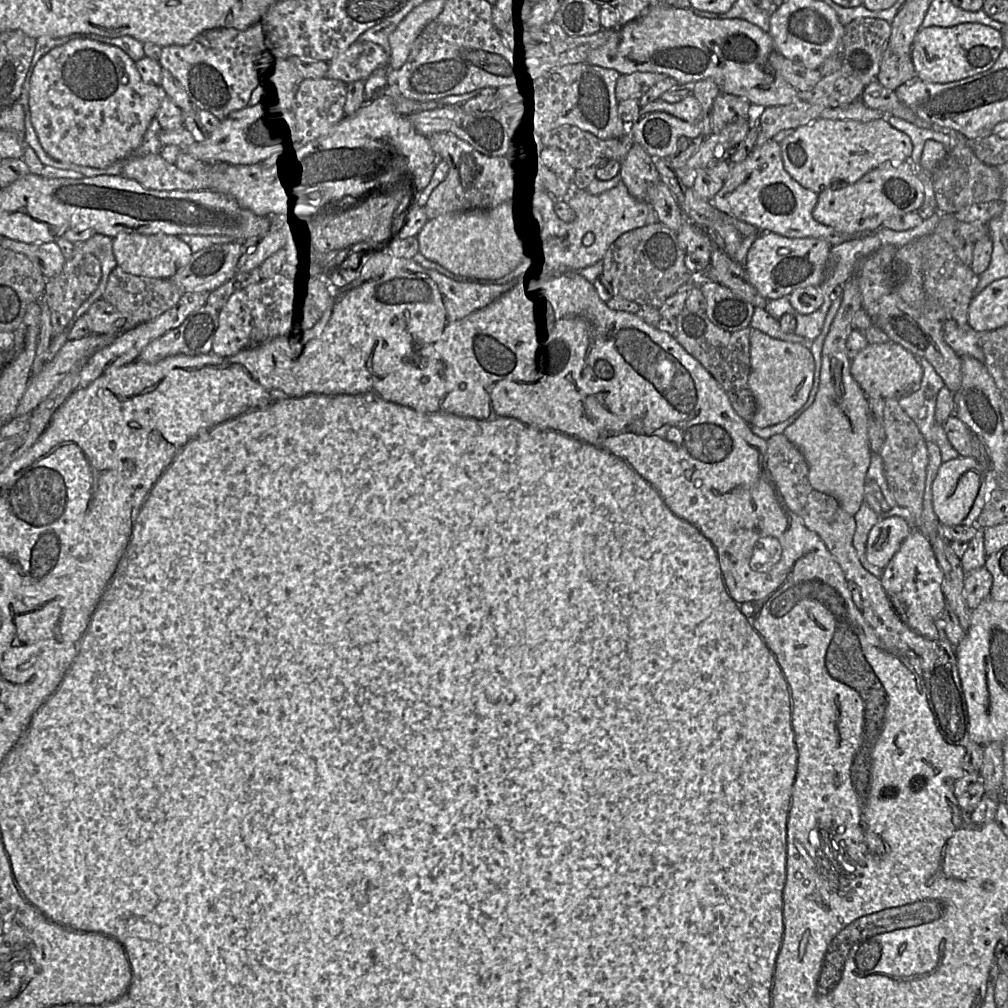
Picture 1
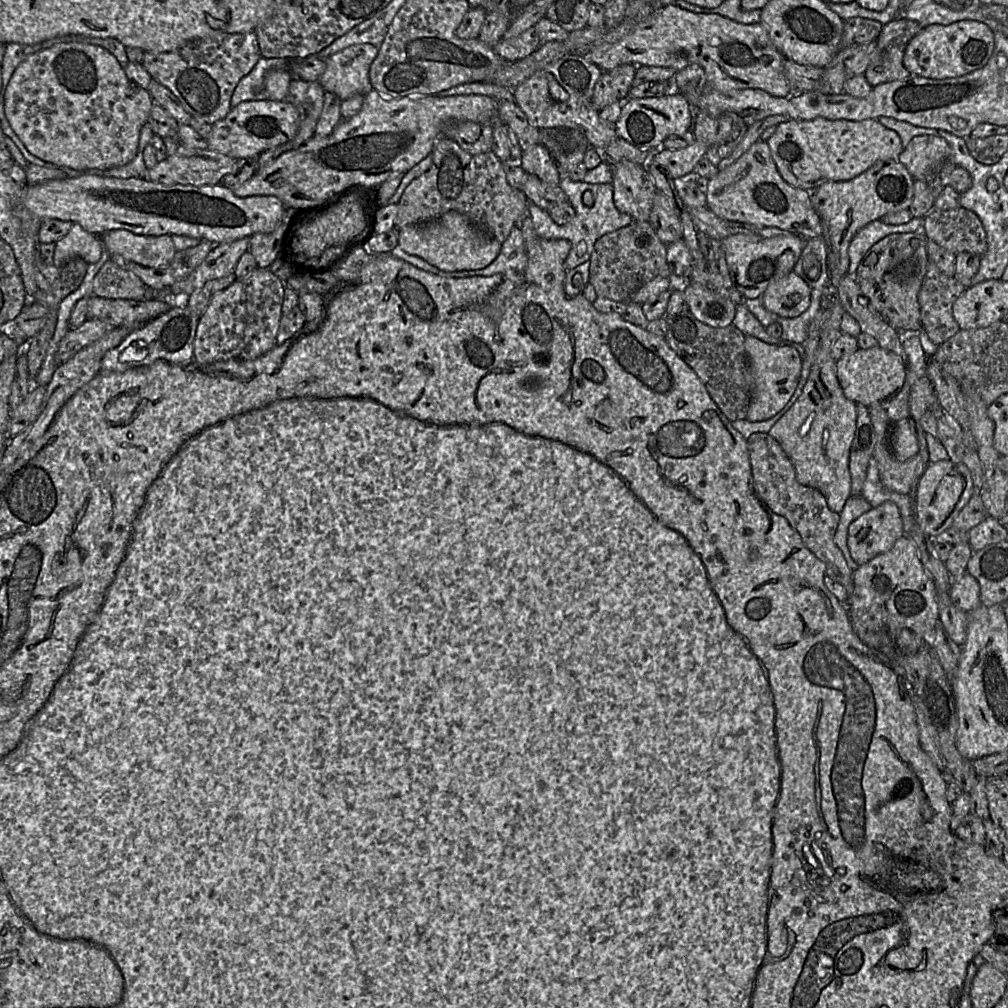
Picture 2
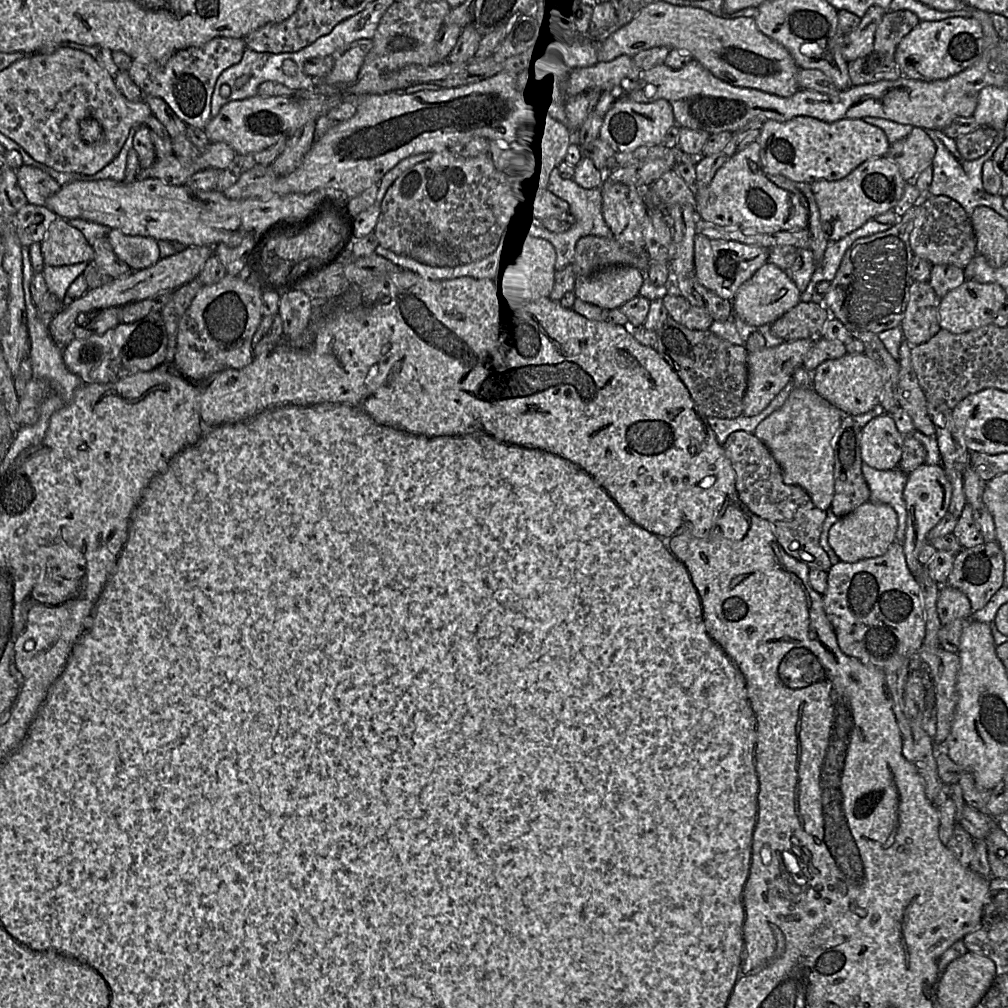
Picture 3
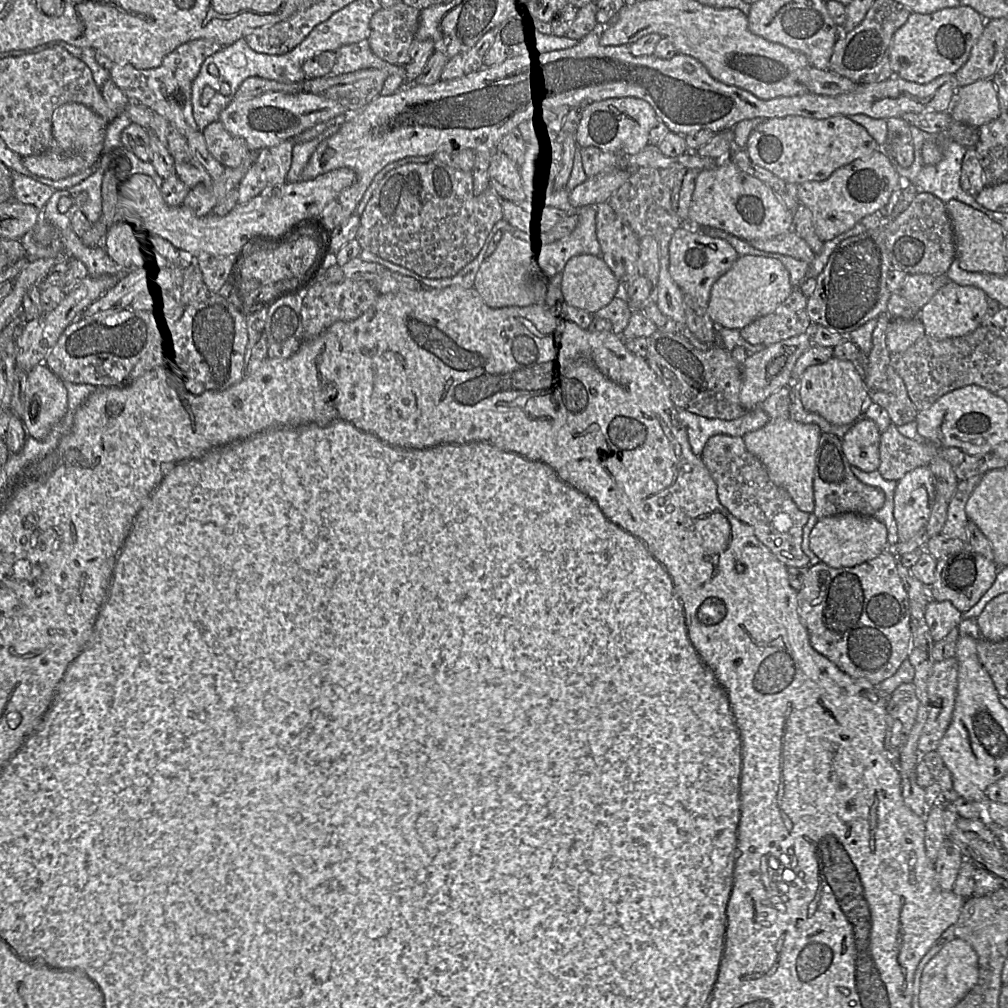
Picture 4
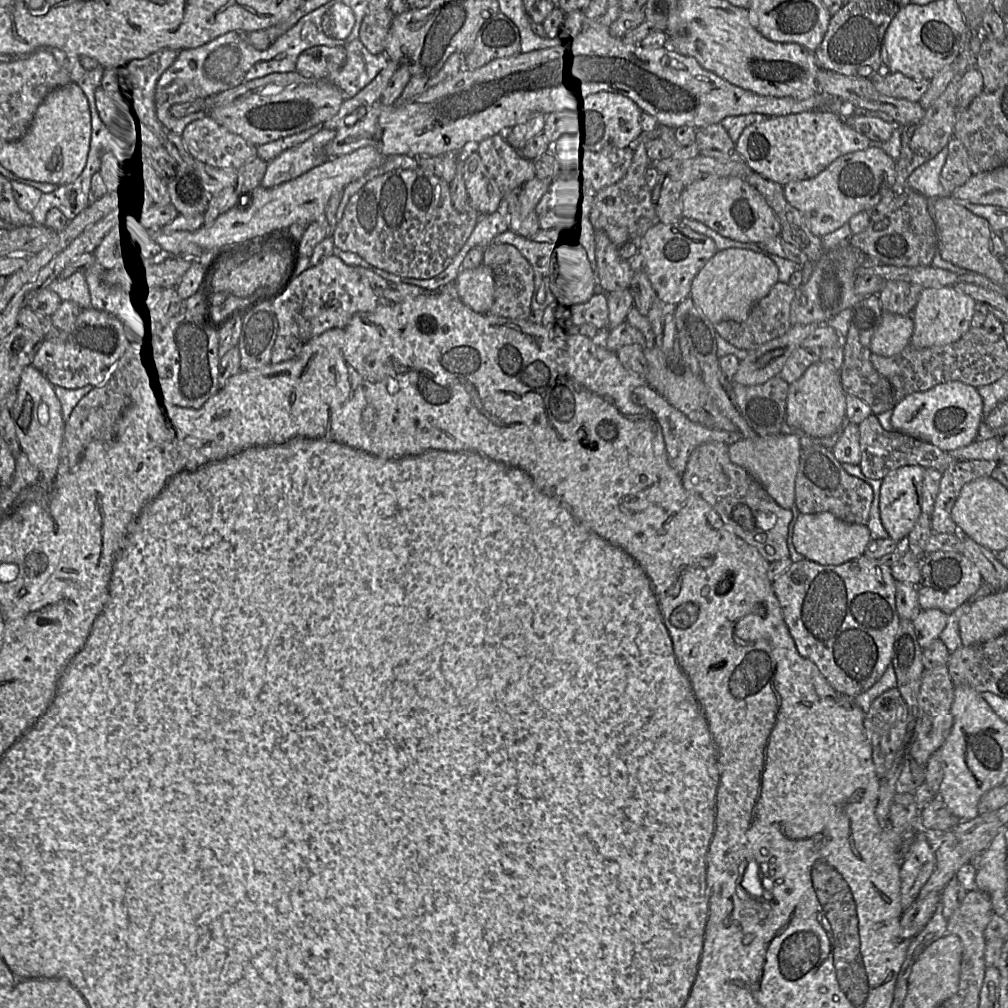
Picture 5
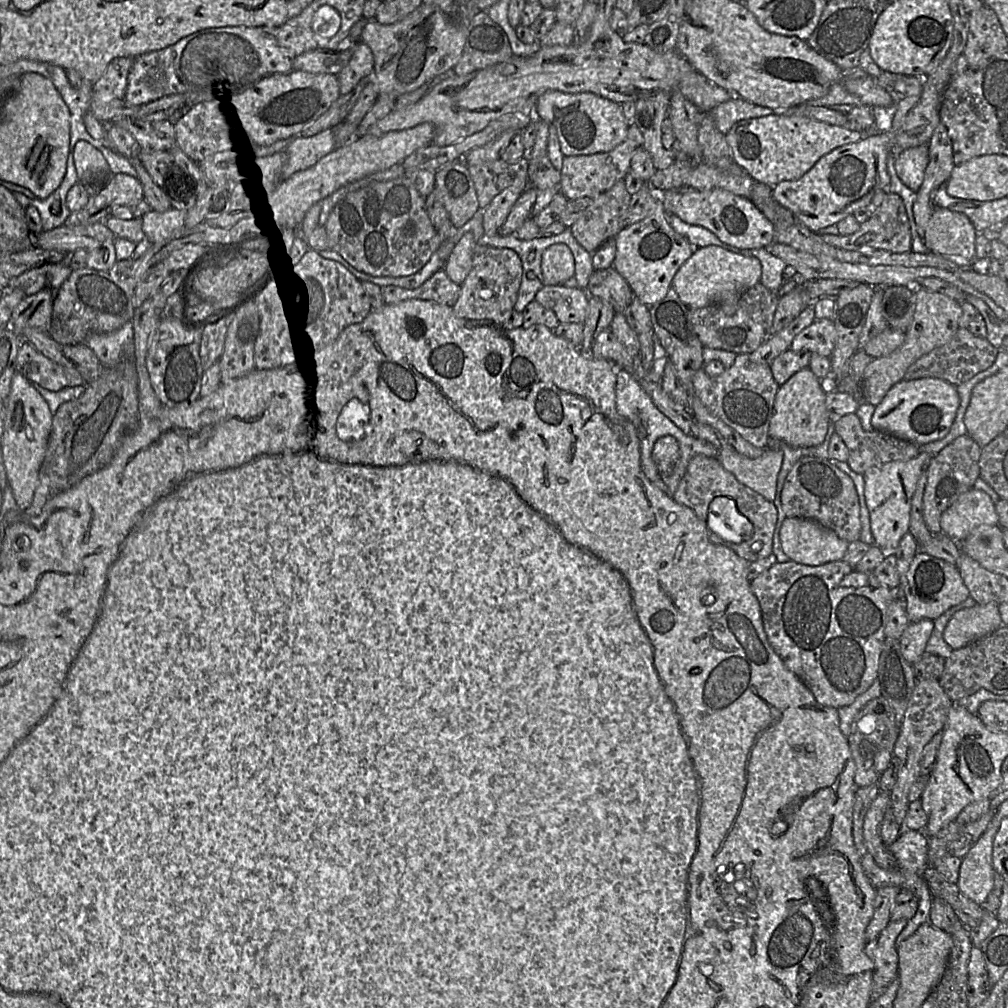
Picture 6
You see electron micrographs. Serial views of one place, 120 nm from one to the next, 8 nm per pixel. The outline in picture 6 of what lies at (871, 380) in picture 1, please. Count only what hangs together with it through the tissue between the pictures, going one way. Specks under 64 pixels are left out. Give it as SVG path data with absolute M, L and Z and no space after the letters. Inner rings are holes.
M807 366L780 385L775 396L769 425L770 438L779 439L793 447L815 446L825 440L831 423L831 413L826 407L826 390Z

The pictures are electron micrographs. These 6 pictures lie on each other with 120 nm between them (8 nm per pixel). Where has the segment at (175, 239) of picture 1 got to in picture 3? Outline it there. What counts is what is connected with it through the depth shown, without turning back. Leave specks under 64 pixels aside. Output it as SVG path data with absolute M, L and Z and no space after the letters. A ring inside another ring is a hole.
M111 229L107 235L119 259L133 271L148 268L160 260L158 241L151 237L130 236Z

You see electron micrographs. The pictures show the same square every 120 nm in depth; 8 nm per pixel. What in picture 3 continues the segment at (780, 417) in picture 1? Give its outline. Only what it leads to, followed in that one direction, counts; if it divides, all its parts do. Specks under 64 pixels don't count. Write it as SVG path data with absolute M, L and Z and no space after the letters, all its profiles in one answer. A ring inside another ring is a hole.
M797 339L748 353L748 383L743 398L743 415L751 417L761 413L792 380L814 344L815 341L811 339Z

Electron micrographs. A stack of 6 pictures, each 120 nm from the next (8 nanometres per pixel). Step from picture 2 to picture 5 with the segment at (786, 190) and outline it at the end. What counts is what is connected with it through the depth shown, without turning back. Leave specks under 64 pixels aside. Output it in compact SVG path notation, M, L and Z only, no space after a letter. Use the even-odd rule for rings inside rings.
M706 177L694 181L681 194L682 215L701 222L728 239L762 244L780 235L781 226L765 198L753 186L738 177Z

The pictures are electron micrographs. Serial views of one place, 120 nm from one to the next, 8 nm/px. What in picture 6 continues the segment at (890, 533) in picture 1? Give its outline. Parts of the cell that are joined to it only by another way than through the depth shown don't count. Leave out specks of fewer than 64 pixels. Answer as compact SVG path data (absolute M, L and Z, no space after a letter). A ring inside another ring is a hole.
M786 517L779 530L780 544L790 560L806 565L822 565L842 560L849 542L819 523Z

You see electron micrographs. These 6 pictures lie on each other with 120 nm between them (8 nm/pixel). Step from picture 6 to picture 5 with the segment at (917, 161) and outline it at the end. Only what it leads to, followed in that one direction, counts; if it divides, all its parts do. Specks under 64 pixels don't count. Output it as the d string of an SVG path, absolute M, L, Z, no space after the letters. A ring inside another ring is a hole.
M942 150L933 159L916 168L908 178L908 186L928 199L941 196L953 196L944 193L940 175L946 162L947 150Z

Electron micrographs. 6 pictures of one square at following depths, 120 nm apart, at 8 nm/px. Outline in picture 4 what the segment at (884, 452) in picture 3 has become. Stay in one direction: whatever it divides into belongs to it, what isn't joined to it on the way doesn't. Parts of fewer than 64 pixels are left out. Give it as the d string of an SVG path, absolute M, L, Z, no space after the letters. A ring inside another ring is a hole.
M870 419L858 421L842 438L842 449L851 466L865 472L877 471L881 431Z

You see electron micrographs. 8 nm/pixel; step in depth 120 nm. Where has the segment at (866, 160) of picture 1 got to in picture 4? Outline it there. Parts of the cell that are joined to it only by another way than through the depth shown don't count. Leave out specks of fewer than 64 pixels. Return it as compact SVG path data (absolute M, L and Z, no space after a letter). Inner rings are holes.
M786 116L766 119L750 134L745 152L751 161L792 184L828 179L837 169L879 150L879 144L848 116L826 119Z

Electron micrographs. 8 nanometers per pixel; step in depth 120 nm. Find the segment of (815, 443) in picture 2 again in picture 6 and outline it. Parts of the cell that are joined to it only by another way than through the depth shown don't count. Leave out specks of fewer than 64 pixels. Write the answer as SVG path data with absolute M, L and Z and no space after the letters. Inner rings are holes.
M720 439L722 449L718 460L742 484L761 494L770 502L775 502L778 495L777 480L781 470L784 453L780 450L764 448L758 458L749 458L738 453L725 440Z

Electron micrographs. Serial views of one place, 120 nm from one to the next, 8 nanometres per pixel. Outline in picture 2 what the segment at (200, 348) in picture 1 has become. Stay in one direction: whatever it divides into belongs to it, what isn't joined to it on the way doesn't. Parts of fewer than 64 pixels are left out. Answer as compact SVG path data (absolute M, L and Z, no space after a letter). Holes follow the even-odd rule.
M177 306L133 330L117 347L109 350L101 361L100 372L123 372L148 366L158 360L172 364L188 364L193 360L194 339L201 315L185 306Z

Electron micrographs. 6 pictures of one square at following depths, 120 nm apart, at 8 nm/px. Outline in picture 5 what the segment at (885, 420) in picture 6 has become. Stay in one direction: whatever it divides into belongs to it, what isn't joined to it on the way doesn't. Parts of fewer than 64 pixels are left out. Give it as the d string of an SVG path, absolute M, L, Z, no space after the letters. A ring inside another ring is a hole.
M952 381L904 396L892 408L890 423L896 432L926 441L941 450L951 451L977 440L980 425L986 415L977 388Z

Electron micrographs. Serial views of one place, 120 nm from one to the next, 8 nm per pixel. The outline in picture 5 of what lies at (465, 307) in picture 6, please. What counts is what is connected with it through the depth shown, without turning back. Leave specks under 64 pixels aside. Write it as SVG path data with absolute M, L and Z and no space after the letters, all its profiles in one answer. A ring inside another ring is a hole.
M489 243L484 248L482 265L488 267L494 278L494 303L486 315L510 319L528 319L532 313L535 276L532 266L513 246Z

